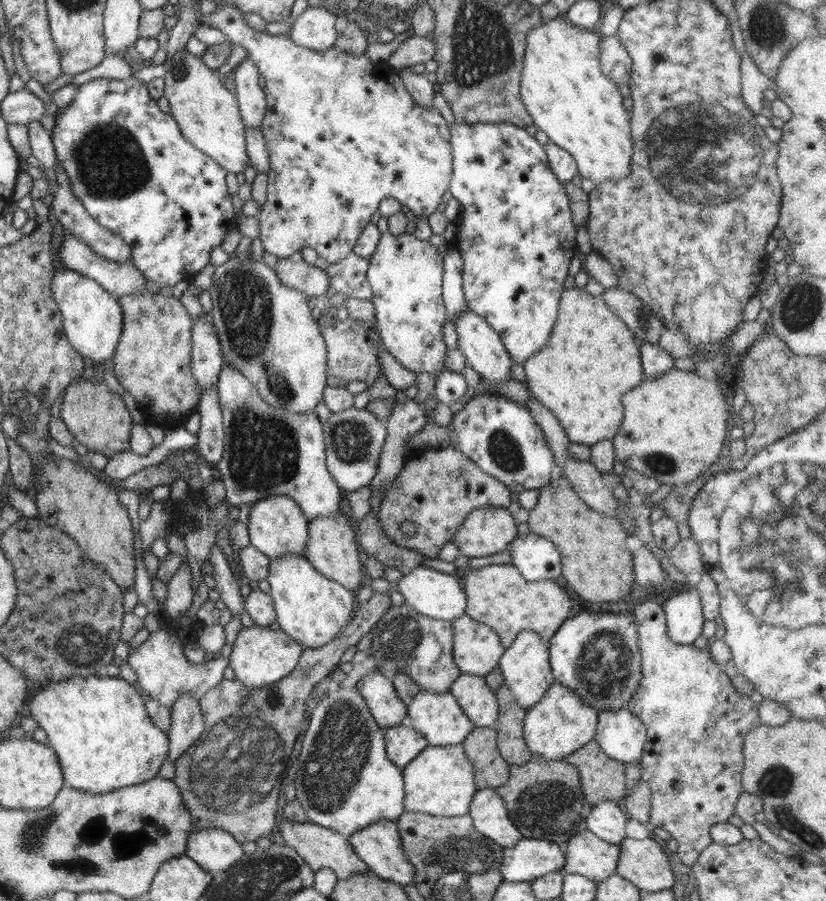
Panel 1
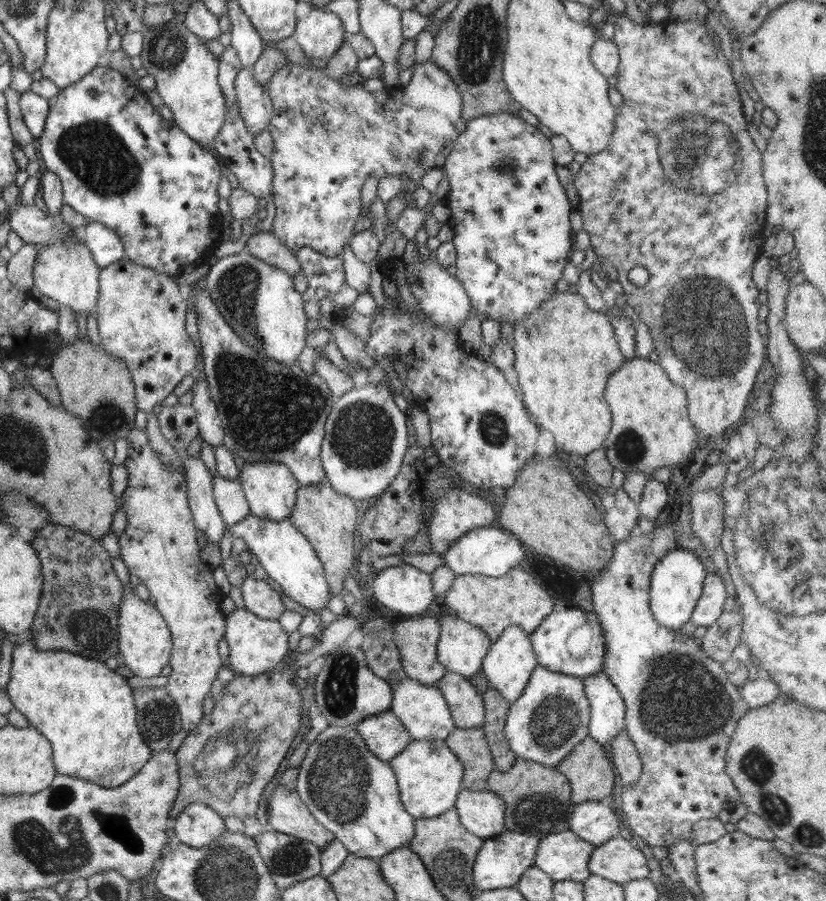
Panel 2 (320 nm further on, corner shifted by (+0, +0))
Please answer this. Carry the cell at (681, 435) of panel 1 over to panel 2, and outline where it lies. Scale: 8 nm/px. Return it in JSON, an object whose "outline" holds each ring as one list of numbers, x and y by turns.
{"outline":[[634,356,625,360,624,364,610,376,604,398,611,412,611,431,603,442,602,449,608,462,625,474,643,472,649,476,653,470,684,462,692,453,692,445,700,441,697,428,688,416,688,401,684,389,672,382,664,369,649,358]]}

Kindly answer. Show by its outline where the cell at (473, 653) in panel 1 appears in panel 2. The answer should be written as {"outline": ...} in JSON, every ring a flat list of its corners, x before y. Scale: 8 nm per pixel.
{"outline":[[454,615,440,616,437,658,450,673,469,677,477,674,493,642,480,628]]}

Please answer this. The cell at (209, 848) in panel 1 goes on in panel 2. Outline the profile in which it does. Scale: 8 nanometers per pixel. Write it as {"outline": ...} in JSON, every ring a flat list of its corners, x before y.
{"outline":[[201,802,187,804,171,826,181,843,196,848,209,845,226,830,224,819]]}

